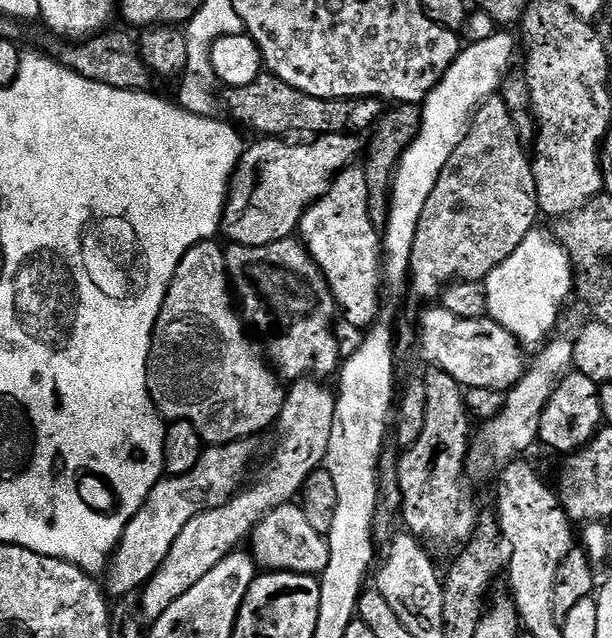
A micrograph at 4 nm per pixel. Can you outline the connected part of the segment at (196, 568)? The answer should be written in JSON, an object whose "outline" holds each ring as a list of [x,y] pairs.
{"outline":[[[312,376],[302,377],[288,386],[283,411],[275,426],[275,433],[281,438],[277,441],[273,458],[265,465],[265,478],[255,482],[250,489],[245,487],[234,493],[227,503],[195,515],[195,519],[191,519],[191,523],[179,531],[179,539],[171,543],[167,557],[159,563],[157,570],[140,590],[139,613],[146,622],[157,621],[159,615],[163,615],[163,611],[167,611],[167,607],[179,599],[179,595],[186,593],[196,581],[207,575],[207,571],[211,571],[211,567],[234,552],[238,546],[236,544],[252,534],[263,515],[275,507],[290,504],[302,492],[311,473],[324,466],[337,401],[336,392],[332,388],[329,390],[325,384],[324,380]]]}

